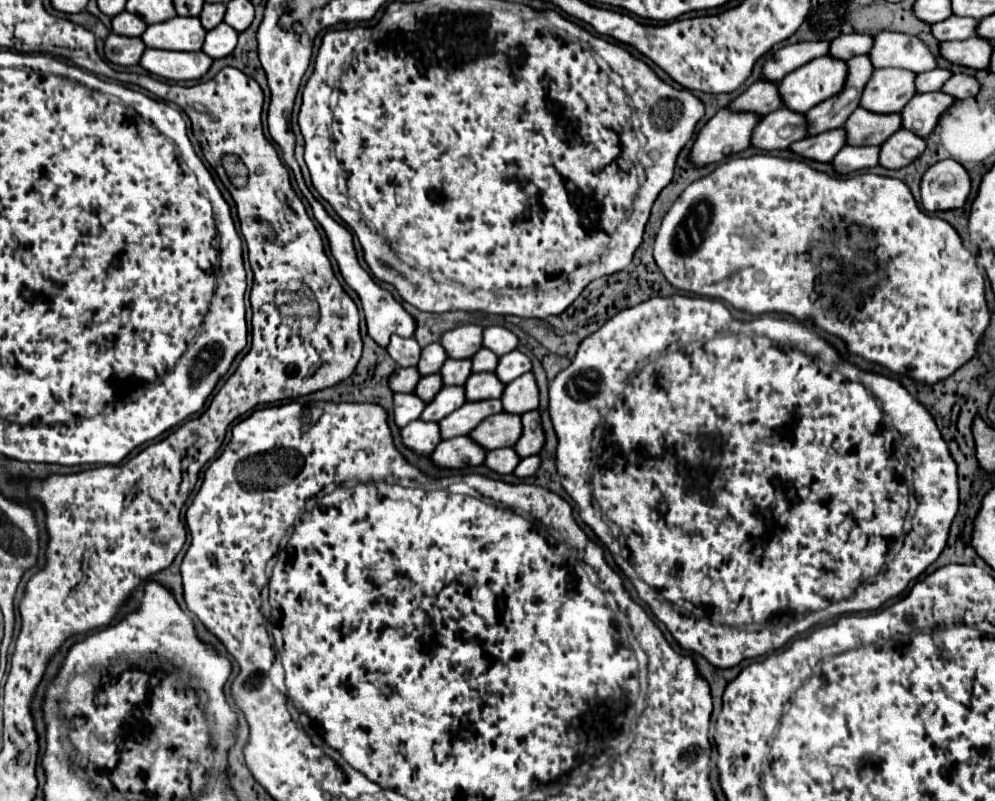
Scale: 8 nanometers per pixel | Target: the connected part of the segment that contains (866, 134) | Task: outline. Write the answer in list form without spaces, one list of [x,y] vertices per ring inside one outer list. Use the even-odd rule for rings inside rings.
[[[858,107],[844,123],[848,133],[848,145],[880,145],[898,129],[902,129],[898,115],[874,115]]]

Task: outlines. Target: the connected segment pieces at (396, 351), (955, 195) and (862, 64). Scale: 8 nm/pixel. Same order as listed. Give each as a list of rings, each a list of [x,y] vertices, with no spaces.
[[[394,335],[394,337],[390,339],[390,345],[388,345],[388,353],[390,353],[390,357],[392,357],[400,367],[418,365],[420,351],[422,351],[422,349],[418,347],[418,341],[416,341],[414,337],[404,339],[404,337]]]
[[[954,159],[934,163],[922,177],[920,193],[926,211],[958,209],[966,203],[972,189],[968,171]]]
[[[856,55],[854,59],[848,61],[848,79],[846,79],[846,89],[856,87],[862,91],[866,83],[870,81],[870,75],[874,73],[874,65],[870,63],[868,55]]]

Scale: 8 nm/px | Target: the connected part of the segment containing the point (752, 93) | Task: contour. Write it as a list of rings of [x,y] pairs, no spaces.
[[[760,79],[756,83],[752,83],[740,97],[736,97],[730,103],[730,107],[734,107],[736,111],[754,111],[764,117],[782,107],[778,83]]]

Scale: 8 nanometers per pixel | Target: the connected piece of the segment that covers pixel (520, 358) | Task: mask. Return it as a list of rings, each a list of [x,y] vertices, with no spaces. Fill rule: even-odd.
[[[514,349],[514,351],[500,357],[498,367],[496,367],[496,375],[498,375],[498,379],[502,379],[502,383],[510,383],[530,369],[532,369],[532,363],[530,363],[528,355]]]

